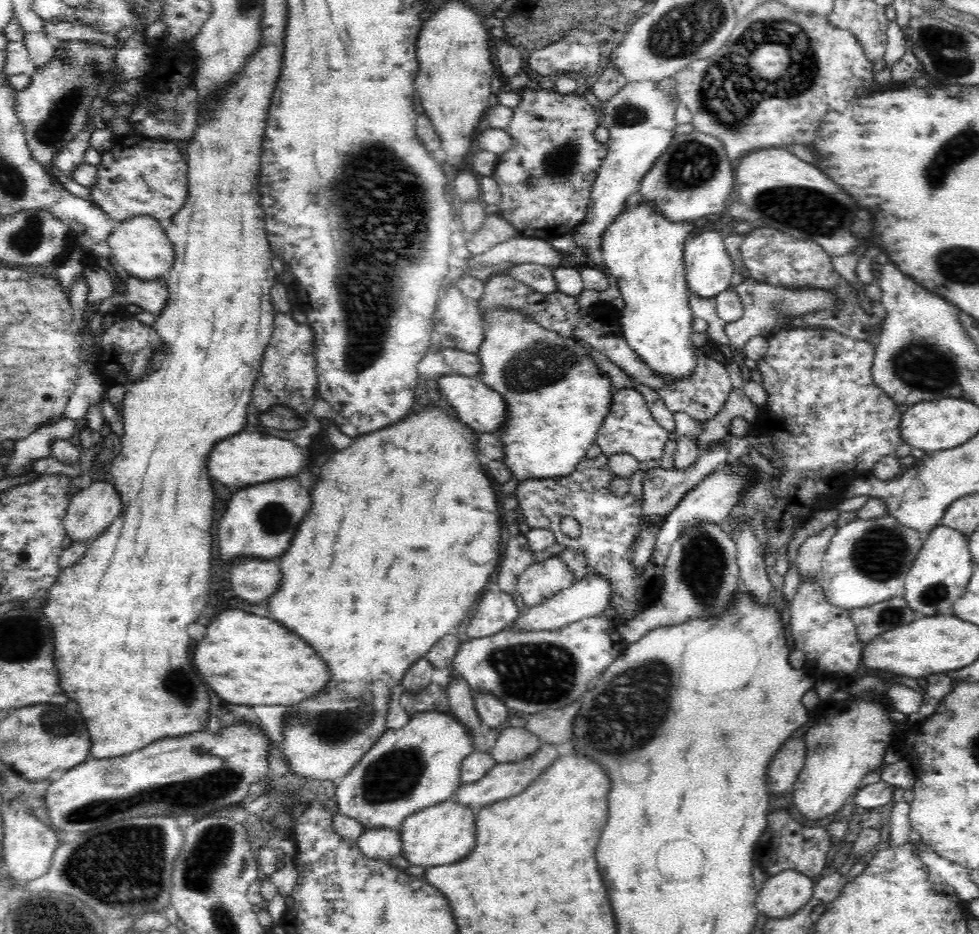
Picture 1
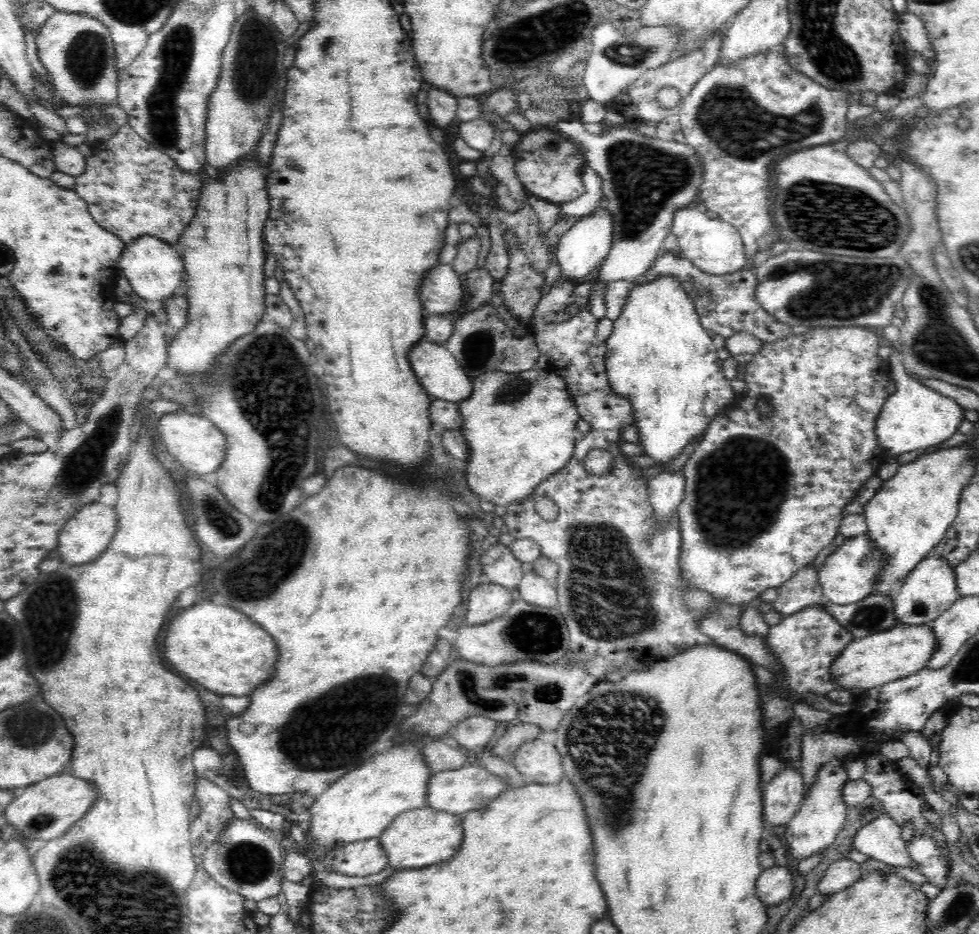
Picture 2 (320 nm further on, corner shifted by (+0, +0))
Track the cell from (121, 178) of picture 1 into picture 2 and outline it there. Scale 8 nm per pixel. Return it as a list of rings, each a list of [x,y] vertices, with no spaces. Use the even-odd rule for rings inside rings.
[[[126,123],[122,125],[118,131],[111,136],[110,139],[102,141],[100,144],[96,144],[93,147],[93,155],[86,159],[86,168],[82,174],[75,176],[75,191],[88,204],[88,211],[92,215],[93,220],[106,231],[112,232],[115,236],[118,236],[125,245],[132,244],[132,242],[140,239],[142,236],[154,236],[159,240],[166,241],[173,246],[177,246],[179,239],[185,232],[185,229],[192,219],[194,219],[195,213],[197,212],[197,202],[200,199],[200,192],[202,192],[202,181],[198,173],[184,172],[177,164],[161,149],[156,148],[150,144],[147,140],[144,140],[141,136],[138,136],[134,132],[134,129]]]

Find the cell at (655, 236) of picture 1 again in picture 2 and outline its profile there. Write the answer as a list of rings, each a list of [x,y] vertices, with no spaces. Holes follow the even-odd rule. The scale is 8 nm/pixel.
[[[660,276],[648,284],[632,288],[620,316],[614,320],[612,335],[606,344],[605,371],[612,392],[629,398],[635,426],[640,434],[639,446],[646,456],[658,462],[668,462],[682,454],[682,450],[700,438],[710,421],[736,400],[730,381],[722,373],[723,360],[718,357],[710,334],[701,325],[697,308],[682,290],[678,279]]]

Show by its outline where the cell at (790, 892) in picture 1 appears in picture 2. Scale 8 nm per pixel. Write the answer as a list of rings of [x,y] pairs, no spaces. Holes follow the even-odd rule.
[[[777,864],[764,869],[755,884],[758,903],[765,906],[784,902],[790,898],[793,888],[794,881],[790,870]]]

